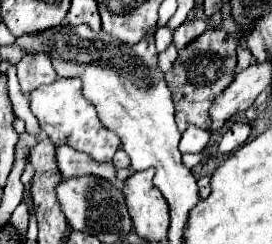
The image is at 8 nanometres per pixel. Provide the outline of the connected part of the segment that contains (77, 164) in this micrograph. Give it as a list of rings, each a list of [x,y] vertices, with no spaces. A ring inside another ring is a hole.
[[[59,145],[57,151],[55,151],[55,161],[57,161],[57,167],[59,167],[59,173],[63,177],[71,177],[71,175],[81,175],[81,173],[89,173],[89,175],[99,175],[99,177],[105,177],[109,181],[115,181],[115,167],[109,163],[95,163],[91,161],[91,157],[87,157],[87,153],[79,153],[71,147],[65,147],[65,145]]]

